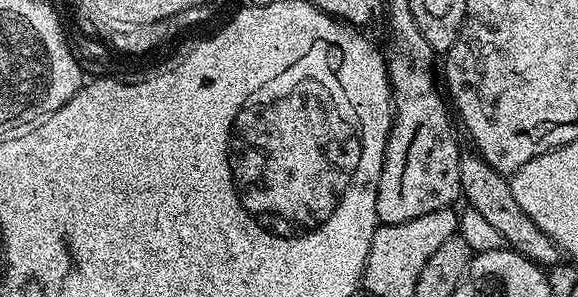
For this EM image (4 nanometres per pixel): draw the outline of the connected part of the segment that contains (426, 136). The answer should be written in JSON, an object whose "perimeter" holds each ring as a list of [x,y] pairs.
{"perimeter":[[[410,23],[401,25],[395,36],[395,49],[385,60],[387,77],[391,79],[393,119],[377,190],[379,224],[400,224],[421,218],[421,214],[439,212],[442,208],[452,207],[456,203],[454,200],[458,201],[461,196],[461,145],[455,141],[456,125],[448,101],[441,88],[439,93],[435,85],[431,59],[433,53],[423,41],[423,35]]]}

